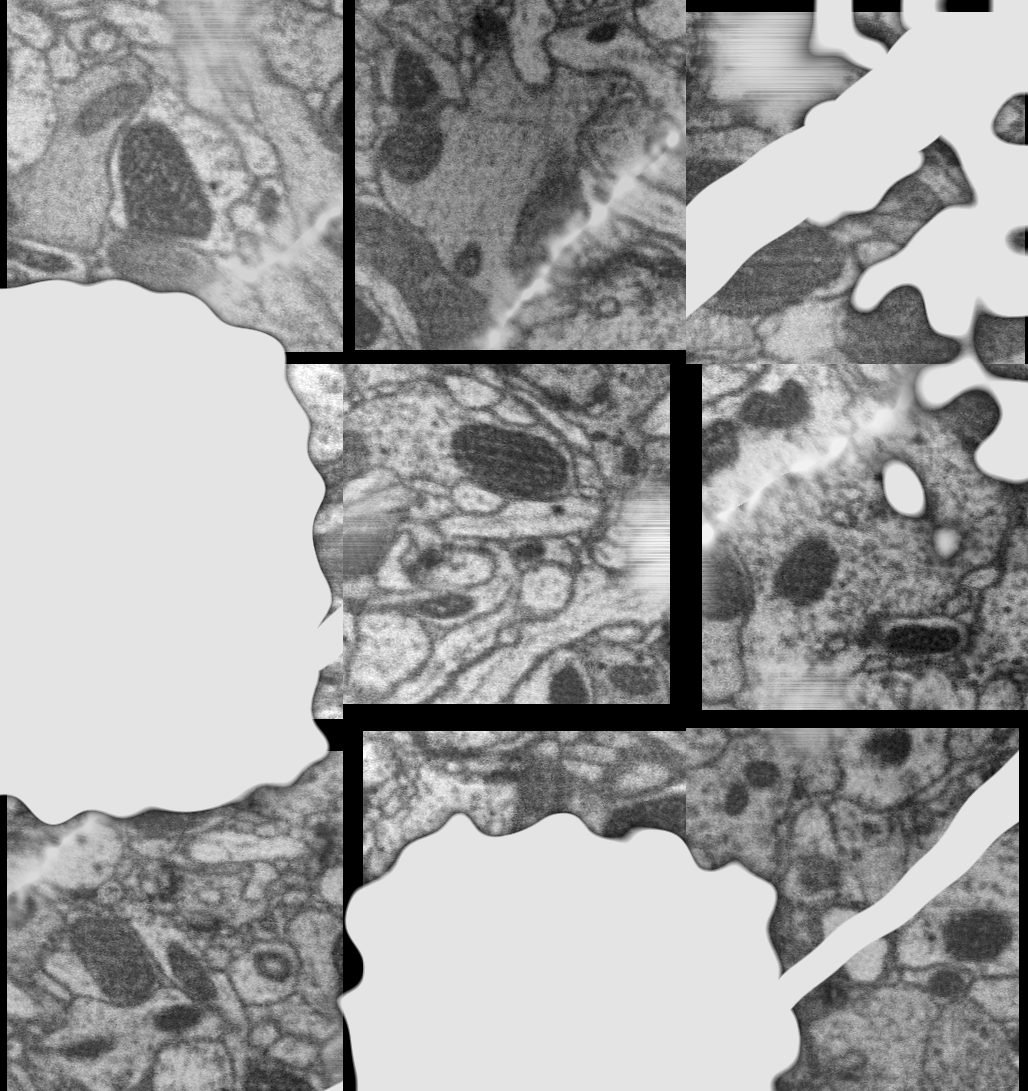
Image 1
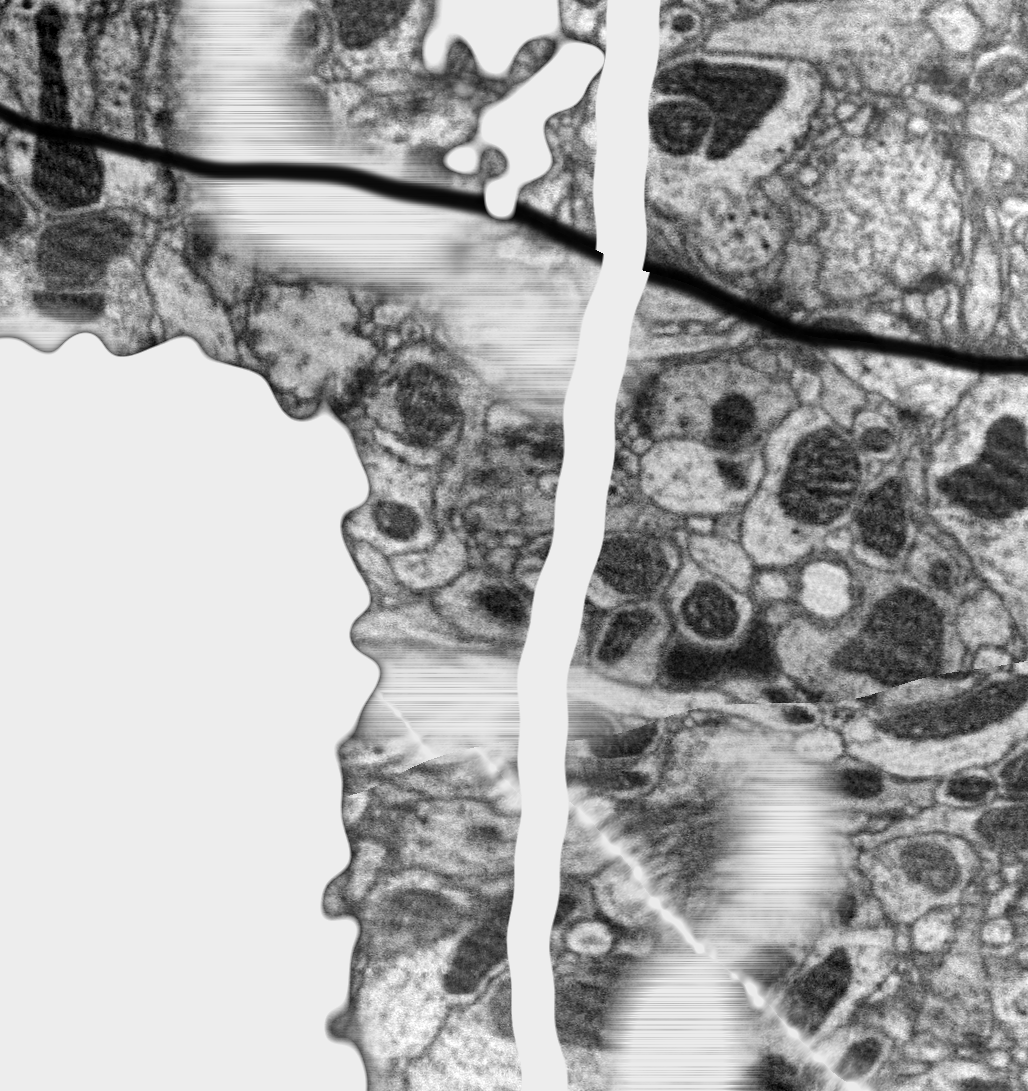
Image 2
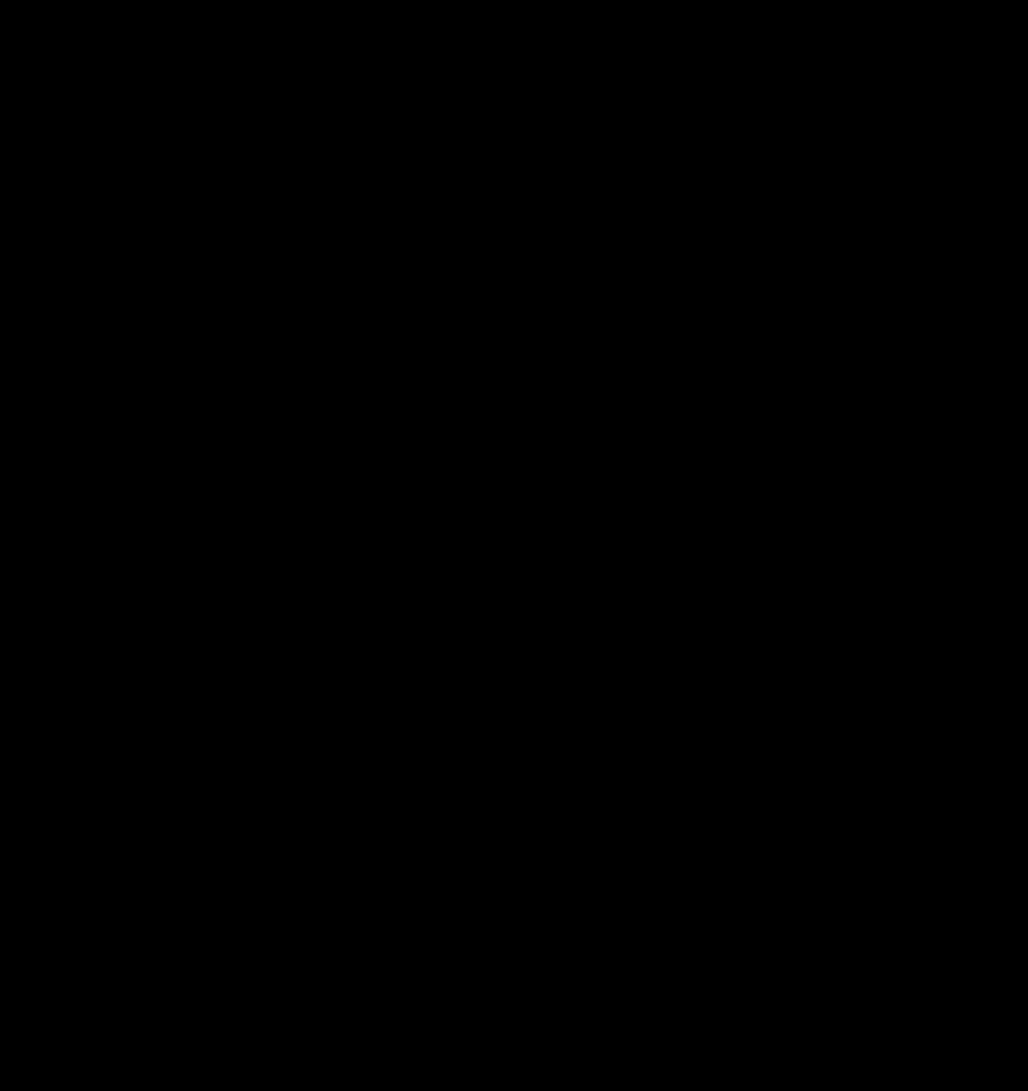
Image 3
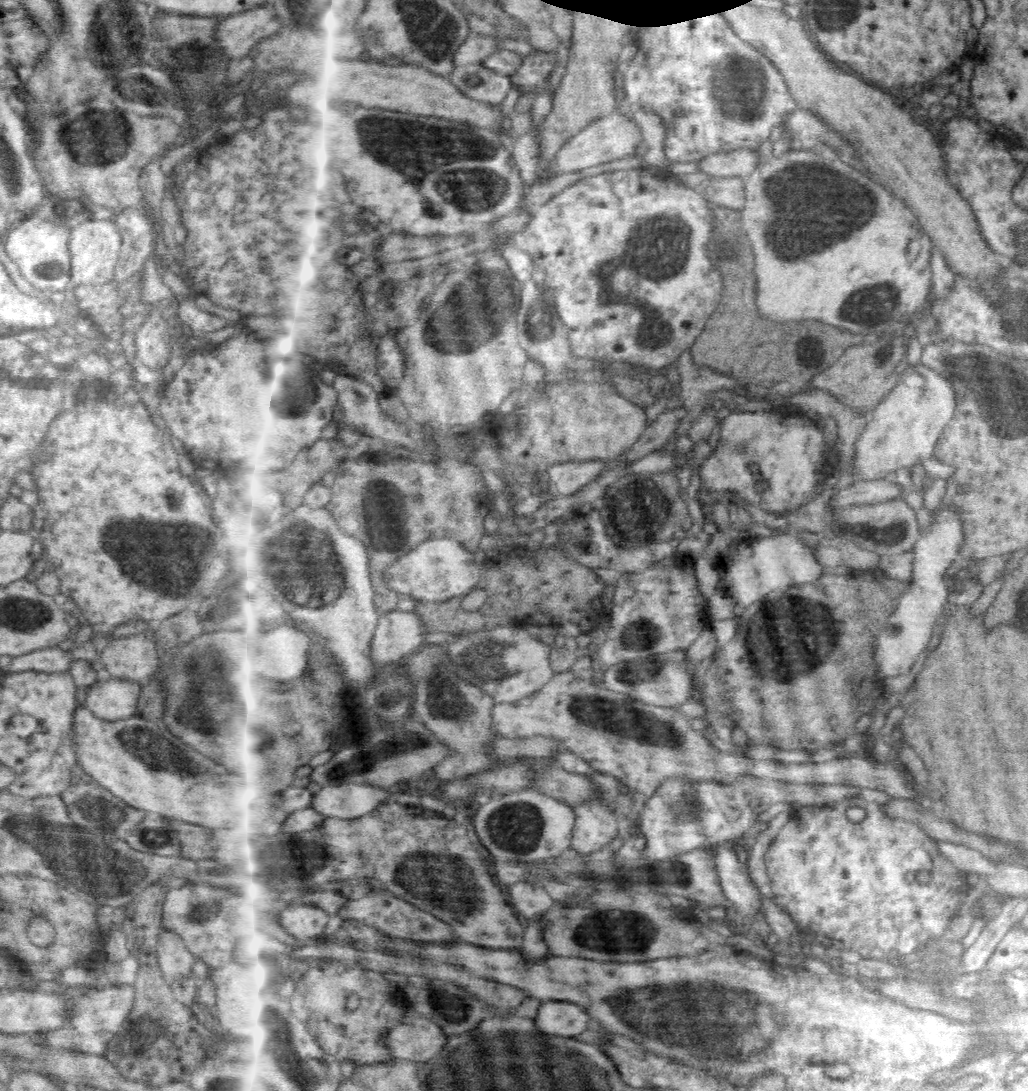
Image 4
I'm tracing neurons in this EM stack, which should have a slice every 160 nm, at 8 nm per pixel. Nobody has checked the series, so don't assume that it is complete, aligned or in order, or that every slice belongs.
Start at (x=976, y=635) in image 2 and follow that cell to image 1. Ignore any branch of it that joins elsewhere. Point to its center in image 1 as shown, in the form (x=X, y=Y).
(x=1004, y=999)

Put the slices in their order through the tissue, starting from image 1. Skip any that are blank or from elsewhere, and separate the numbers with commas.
1, 4, 2

